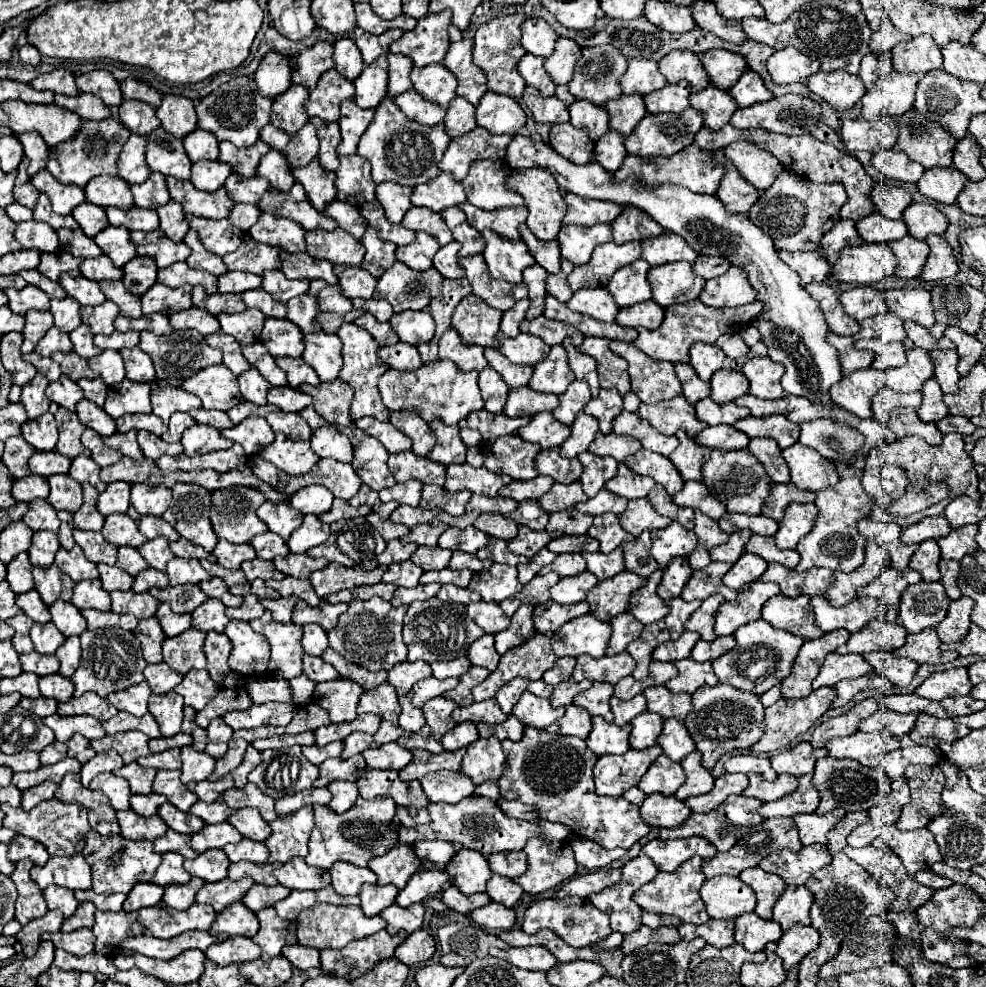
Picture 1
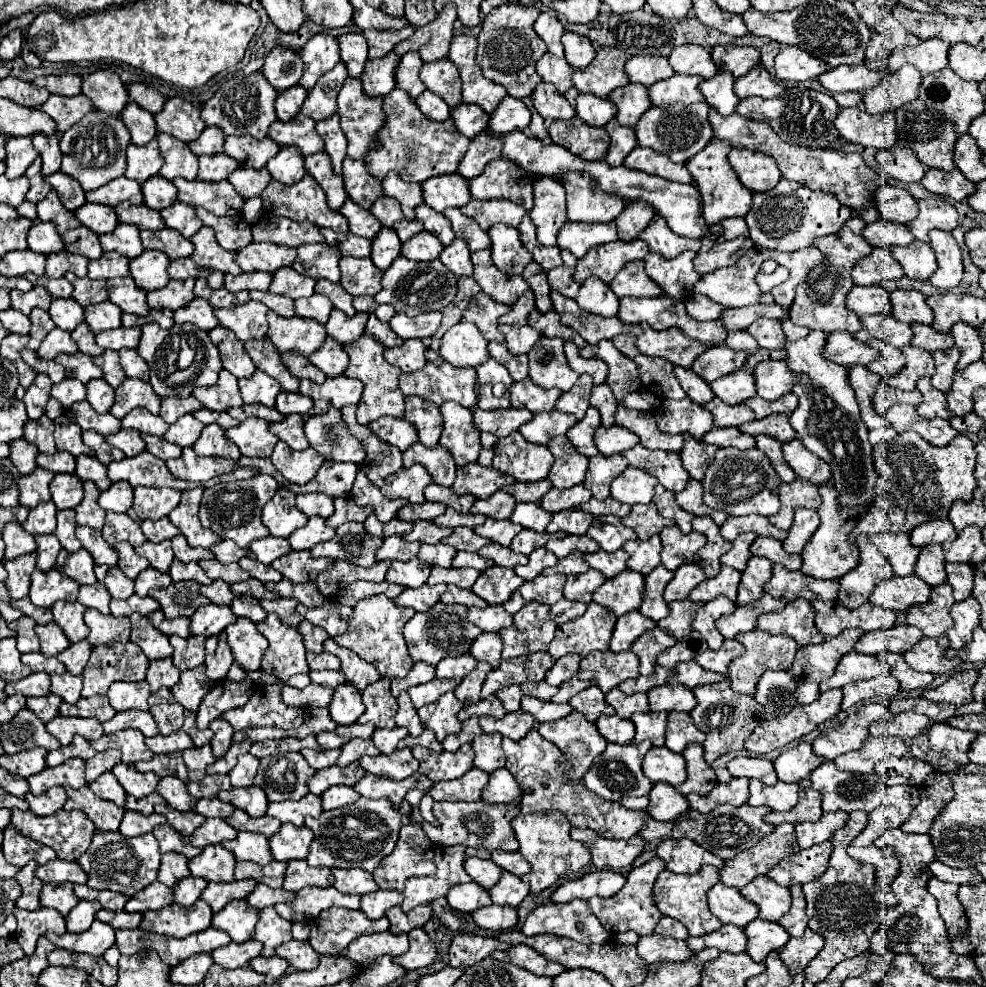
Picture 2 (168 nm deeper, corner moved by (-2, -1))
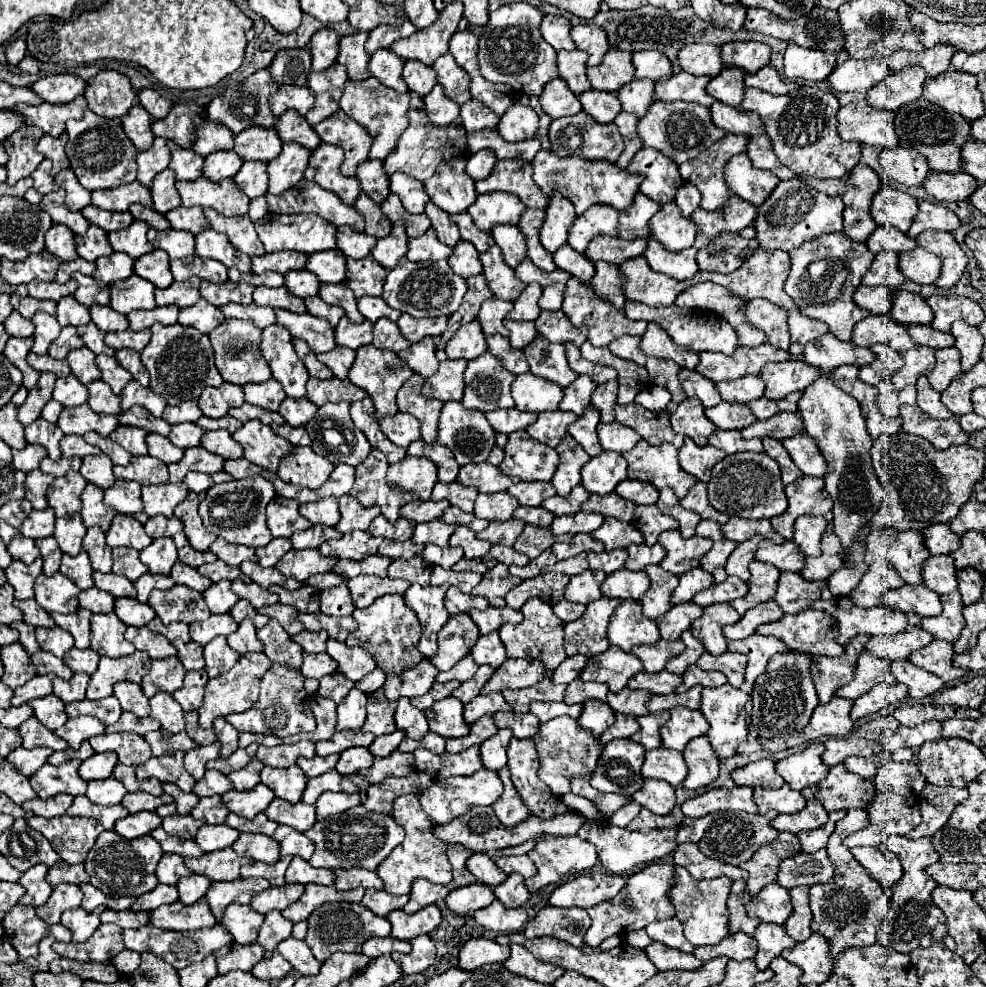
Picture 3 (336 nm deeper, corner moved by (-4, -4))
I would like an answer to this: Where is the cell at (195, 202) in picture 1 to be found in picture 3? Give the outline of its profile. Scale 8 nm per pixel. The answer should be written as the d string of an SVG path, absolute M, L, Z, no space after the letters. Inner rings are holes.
M205 176L193 182L177 182L183 206L211 206L225 216L247 214L249 198L239 190L239 186L225 178L223 182L211 182Z

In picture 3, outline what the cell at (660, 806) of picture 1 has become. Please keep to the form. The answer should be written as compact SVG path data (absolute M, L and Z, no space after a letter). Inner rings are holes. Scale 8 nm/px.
M643 778L643 786L637 790L637 794L633 794L633 800L653 814L663 816L669 814L675 806L675 788L669 786L669 782Z

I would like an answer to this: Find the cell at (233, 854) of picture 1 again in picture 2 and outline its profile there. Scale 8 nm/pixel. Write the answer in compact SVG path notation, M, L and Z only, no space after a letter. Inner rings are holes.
M239 833L237 839L225 841L223 847L229 849L237 861L255 861L259 865L273 861L267 837L259 833Z

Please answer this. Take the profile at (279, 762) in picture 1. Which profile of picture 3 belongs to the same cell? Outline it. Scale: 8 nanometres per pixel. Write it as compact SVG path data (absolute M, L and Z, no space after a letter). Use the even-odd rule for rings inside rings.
M265 766L261 770L261 782L269 786L277 798L283 798L291 804L297 804L301 800L301 794L307 784L307 776L299 766L289 768L273 768Z

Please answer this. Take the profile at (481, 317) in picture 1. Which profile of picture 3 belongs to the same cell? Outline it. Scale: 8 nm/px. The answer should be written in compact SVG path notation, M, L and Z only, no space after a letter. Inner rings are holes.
M491 298L481 306L481 312L477 316L477 320L483 326L485 334L501 334L507 336L509 330L503 326L503 320L507 318L509 310L513 308L513 302L509 300L499 300L499 298Z

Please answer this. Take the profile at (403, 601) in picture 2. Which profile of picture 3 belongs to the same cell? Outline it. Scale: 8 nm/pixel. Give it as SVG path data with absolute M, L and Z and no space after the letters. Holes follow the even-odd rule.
M411 584L405 592L405 602L415 610L423 634L417 642L417 650L425 658L433 658L437 652L437 632L447 624L449 612L445 610L443 598L449 586L417 586Z

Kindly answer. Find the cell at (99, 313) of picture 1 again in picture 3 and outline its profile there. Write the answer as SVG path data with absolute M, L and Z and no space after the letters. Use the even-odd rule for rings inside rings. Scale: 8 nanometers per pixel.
M91 306L91 318L93 318L93 322L95 322L101 330L105 330L105 332L129 328L127 316L115 312L111 306Z

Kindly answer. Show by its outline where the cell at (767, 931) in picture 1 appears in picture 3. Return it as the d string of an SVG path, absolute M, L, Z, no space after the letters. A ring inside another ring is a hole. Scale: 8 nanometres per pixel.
M759 924L755 928L753 936L759 942L759 952L755 956L755 964L761 970L769 968L771 960L777 958L785 948L793 948L795 946L795 940L789 938L785 934L783 926L779 926L779 924Z

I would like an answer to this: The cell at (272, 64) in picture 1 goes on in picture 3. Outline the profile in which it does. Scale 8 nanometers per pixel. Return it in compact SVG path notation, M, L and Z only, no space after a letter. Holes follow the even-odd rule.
M307 48L279 50L269 66L277 84L307 84L311 72L311 54Z

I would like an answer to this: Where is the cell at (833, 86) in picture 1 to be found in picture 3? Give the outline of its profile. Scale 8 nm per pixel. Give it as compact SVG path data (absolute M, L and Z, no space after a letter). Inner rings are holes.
M887 58L845 60L837 64L827 82L837 92L867 92L871 86L887 76Z

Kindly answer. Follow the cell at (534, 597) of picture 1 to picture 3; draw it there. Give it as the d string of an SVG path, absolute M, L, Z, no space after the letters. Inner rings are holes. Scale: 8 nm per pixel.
M553 572L539 574L531 580L523 580L519 586L509 590L505 598L507 606L513 610L521 610L521 606L533 596L543 598L547 604L555 604L563 596L563 588L567 586L567 582L569 582L569 576L553 574Z

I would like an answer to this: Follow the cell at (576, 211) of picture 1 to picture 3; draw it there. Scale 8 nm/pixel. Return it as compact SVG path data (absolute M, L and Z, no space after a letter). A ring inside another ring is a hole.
M539 150L537 158L533 158L531 166L533 166L533 172L535 172L533 178L541 186L541 190L547 196L553 196L555 192L559 192L565 198L569 198L575 206L577 216L581 216L593 204L609 204L617 210L625 210L625 208L631 206L631 202L633 202L633 198L639 190L639 184L641 184L641 174L621 170L619 166L615 166L611 162L581 160L577 156L559 158L559 156L555 156L553 152L547 152L547 150Z

